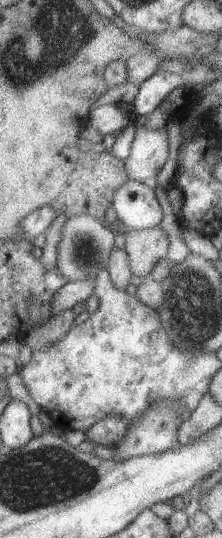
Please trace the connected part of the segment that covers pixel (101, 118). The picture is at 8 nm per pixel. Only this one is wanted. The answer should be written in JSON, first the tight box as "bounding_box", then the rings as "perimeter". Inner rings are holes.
{"bounding_box":[88,105,135,136],"perimeter":[[[101,105],[88,110],[88,124],[104,136],[117,130],[118,132],[135,116],[133,112],[127,113],[124,105]]]}

